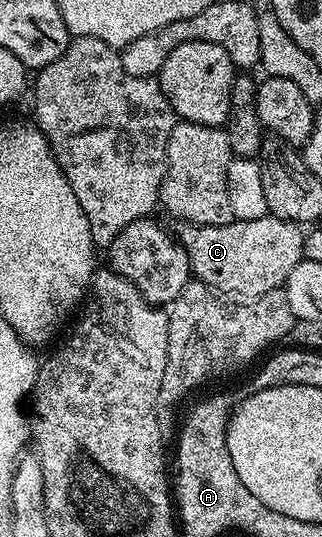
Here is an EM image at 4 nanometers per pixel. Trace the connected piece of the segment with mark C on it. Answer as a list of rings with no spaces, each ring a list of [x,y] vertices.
[[[266,216],[255,220],[233,220],[220,226],[194,226],[192,222],[179,222],[176,227],[173,234],[187,253],[192,275],[212,290],[224,295],[235,294],[227,296],[239,300],[260,298],[265,292],[280,289],[286,283],[289,272],[304,261],[305,230],[297,222]]]

